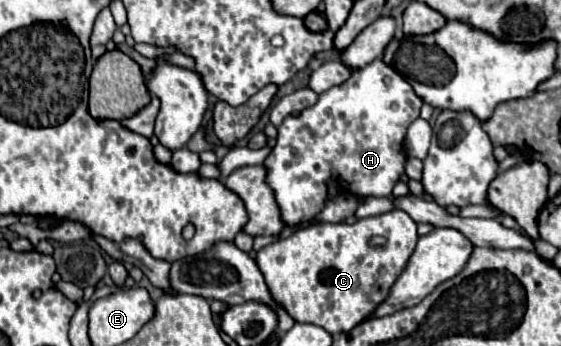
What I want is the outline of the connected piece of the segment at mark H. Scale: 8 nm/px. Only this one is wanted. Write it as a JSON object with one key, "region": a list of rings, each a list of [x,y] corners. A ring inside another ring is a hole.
{"region":[[[374,59],[366,67],[352,73],[348,81],[338,87],[324,91],[316,105],[304,109],[298,117],[286,117],[278,127],[278,139],[272,155],[264,161],[268,167],[268,183],[274,189],[276,203],[280,205],[282,219],[286,225],[304,223],[308,225],[326,203],[326,181],[336,179],[344,191],[356,197],[390,197],[392,187],[404,173],[406,153],[402,147],[406,129],[420,117],[422,99],[414,95],[414,89],[394,67]]]}

